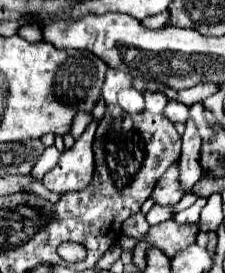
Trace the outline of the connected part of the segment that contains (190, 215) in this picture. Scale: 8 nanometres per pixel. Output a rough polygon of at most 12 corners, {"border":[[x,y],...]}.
{"border":[[198,198],[191,207],[179,211],[175,221],[197,223],[206,198]]}

